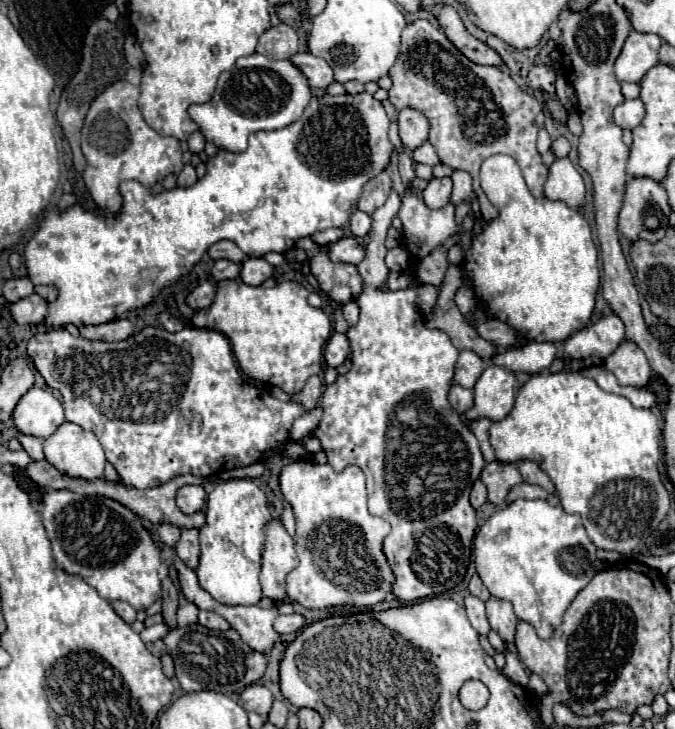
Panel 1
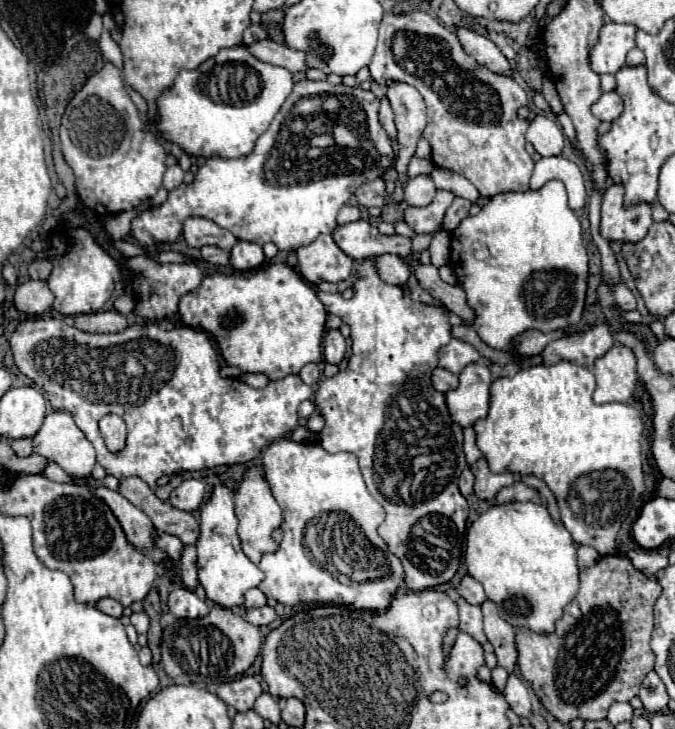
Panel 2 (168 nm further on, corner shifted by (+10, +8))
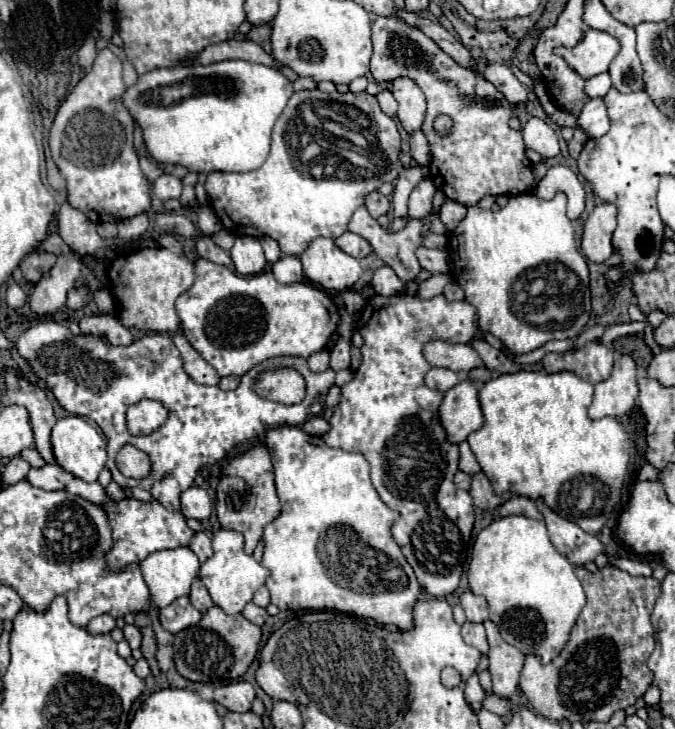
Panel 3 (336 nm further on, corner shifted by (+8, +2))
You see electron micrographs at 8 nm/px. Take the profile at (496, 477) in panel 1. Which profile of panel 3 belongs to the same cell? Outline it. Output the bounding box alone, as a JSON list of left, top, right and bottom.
[470,472,504,510]

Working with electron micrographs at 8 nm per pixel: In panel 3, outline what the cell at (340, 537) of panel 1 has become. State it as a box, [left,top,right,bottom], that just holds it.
[262,426,420,630]

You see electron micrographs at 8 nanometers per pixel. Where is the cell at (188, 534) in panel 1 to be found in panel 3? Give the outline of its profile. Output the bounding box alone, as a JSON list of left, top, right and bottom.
[190,578,214,612]

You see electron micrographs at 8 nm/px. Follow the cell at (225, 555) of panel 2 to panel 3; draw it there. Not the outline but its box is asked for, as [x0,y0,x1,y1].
[200,528,270,614]

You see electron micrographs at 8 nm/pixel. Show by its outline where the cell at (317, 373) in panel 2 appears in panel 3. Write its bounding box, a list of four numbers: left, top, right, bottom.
[308,350,328,372]

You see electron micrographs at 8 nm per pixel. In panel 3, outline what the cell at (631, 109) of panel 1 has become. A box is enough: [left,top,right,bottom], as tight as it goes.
[578,98,610,138]

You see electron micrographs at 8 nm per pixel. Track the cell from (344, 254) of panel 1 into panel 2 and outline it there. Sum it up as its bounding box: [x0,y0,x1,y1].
[334,220,412,260]

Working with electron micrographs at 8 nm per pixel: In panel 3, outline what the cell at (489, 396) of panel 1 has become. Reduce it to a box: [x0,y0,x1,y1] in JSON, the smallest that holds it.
[440,378,484,444]

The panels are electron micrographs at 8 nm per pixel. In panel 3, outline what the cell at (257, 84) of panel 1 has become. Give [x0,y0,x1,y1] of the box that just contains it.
[124,60,292,172]

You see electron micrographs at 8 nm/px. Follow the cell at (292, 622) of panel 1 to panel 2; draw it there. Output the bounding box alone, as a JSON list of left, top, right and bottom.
[244,606,276,626]

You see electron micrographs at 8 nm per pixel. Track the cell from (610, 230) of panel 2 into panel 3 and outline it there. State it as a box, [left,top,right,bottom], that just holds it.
[582,202,618,262]

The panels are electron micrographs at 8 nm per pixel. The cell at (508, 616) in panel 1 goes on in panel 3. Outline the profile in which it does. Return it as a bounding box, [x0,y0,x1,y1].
[484,620,524,696]

